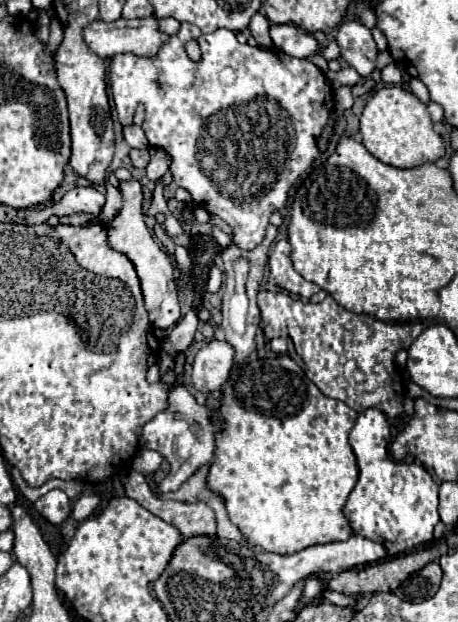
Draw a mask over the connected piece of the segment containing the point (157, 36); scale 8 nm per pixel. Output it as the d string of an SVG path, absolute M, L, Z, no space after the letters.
M155 17L145 19L117 19L113 23L93 21L85 27L83 39L99 57L113 57L117 53L135 53L151 57L157 53L167 35L157 29Z

